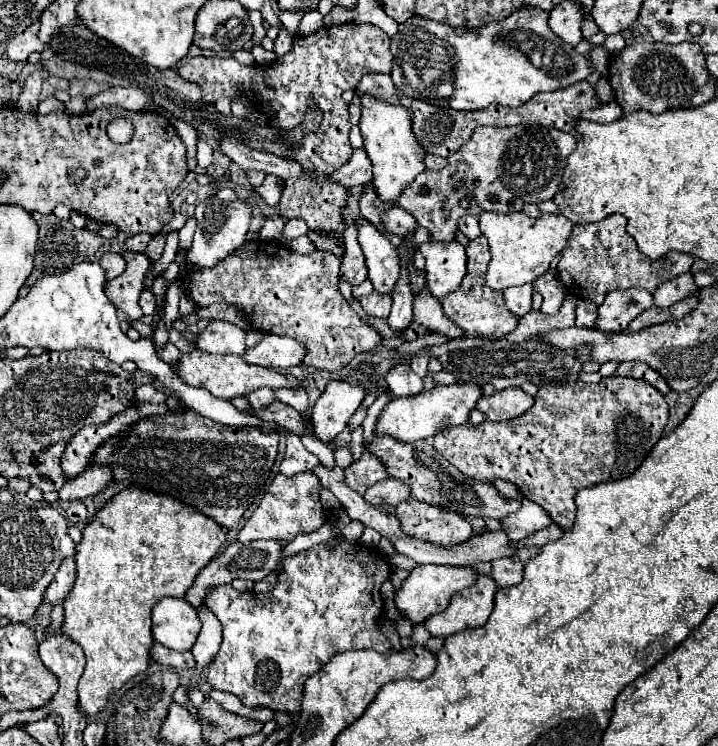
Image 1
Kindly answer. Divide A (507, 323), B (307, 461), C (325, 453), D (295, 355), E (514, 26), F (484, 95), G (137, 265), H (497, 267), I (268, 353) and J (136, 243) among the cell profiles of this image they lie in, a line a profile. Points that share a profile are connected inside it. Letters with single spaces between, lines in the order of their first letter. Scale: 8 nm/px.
A
B
C
D I
E F
G
H
J

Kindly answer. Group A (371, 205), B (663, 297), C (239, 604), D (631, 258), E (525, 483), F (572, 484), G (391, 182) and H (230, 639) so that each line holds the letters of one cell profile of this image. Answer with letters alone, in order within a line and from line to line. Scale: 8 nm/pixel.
A
B
C H
D
E F
G

